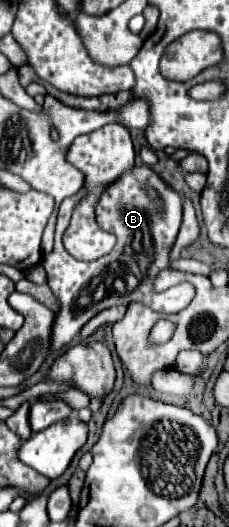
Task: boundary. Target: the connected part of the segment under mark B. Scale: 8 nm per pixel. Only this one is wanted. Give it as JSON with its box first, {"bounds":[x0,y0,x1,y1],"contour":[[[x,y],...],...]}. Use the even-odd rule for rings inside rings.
{"bounds":[41,165,183,355],"contour":[[[141,165],[141,167],[135,167],[133,171],[125,173],[123,177],[119,177],[101,195],[101,199],[95,207],[97,225],[103,231],[117,235],[117,245],[109,255],[105,255],[97,261],[91,261],[91,263],[75,261],[75,257],[71,257],[61,243],[63,231],[55,231],[55,249],[49,255],[45,255],[41,261],[47,271],[49,287],[53,289],[53,295],[59,301],[59,311],[55,313],[57,321],[53,321],[51,355],[59,353],[65,345],[69,345],[77,337],[77,333],[83,329],[83,325],[89,319],[93,319],[97,313],[101,313],[103,309],[117,307],[117,305],[131,305],[131,303],[143,303],[155,311],[165,309],[161,303],[161,297],[153,289],[153,281],[155,281],[157,273],[167,269],[171,263],[169,251],[171,251],[175,237],[179,233],[181,203],[183,201],[177,191],[173,191],[151,167]],[[145,183],[155,187],[159,191],[161,199],[165,201],[161,215],[155,209],[155,205],[149,201],[145,191],[141,189],[141,185],[145,185]],[[117,261],[119,261],[117,281],[93,281],[107,267],[113,267]]]}

